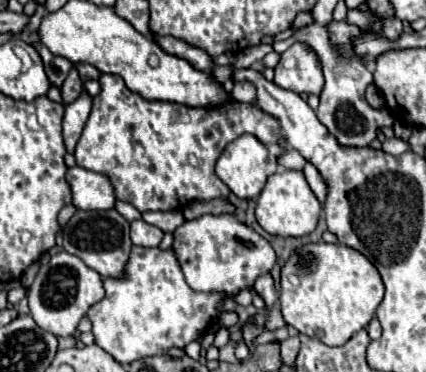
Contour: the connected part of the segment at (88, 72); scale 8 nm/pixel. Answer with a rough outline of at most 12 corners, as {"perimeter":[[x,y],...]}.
{"perimeter":[[75,64],[81,80],[99,78],[99,70],[89,64]]}

